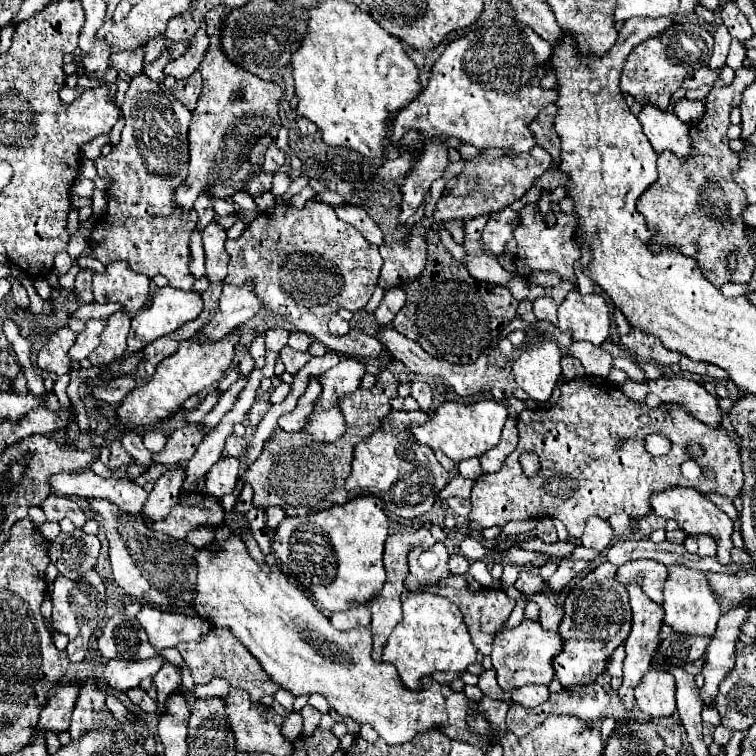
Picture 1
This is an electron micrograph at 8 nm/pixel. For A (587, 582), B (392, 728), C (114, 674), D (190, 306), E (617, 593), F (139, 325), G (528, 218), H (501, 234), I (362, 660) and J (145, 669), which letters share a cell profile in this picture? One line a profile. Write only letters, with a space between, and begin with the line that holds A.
A E
B I
C J
D F
G
H

